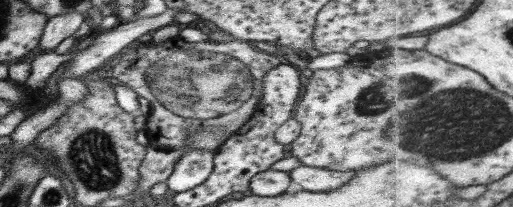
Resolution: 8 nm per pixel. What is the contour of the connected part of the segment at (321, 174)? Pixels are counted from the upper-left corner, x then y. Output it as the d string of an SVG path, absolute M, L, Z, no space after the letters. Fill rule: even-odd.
M299 165L288 171L290 181L297 183L303 191L331 191L347 183L355 171L328 171Z

